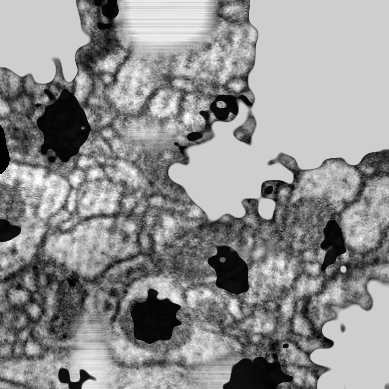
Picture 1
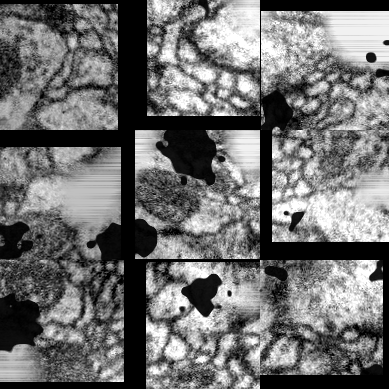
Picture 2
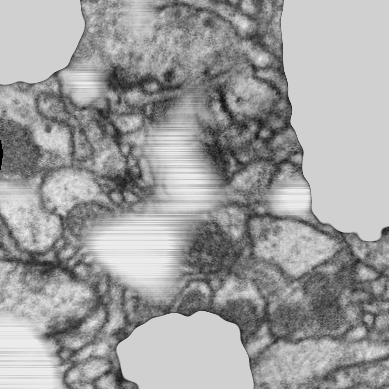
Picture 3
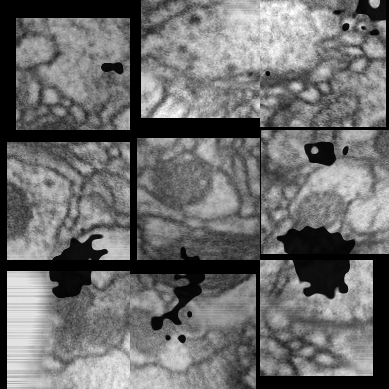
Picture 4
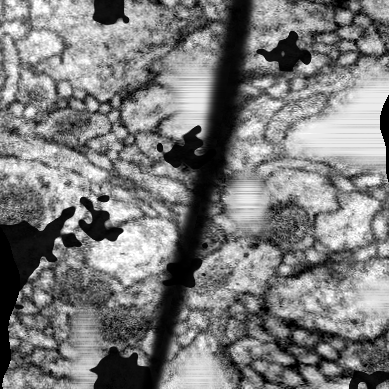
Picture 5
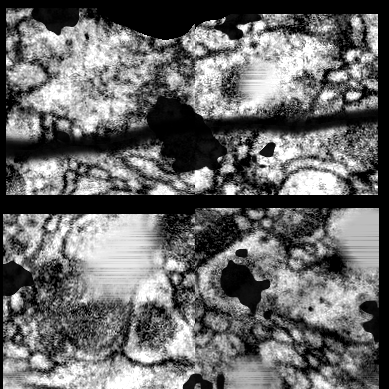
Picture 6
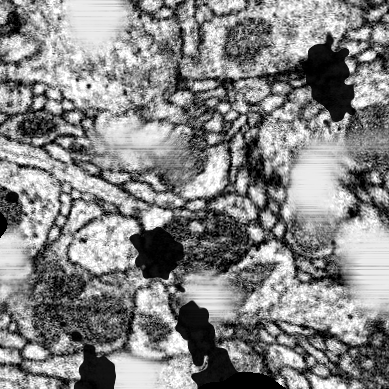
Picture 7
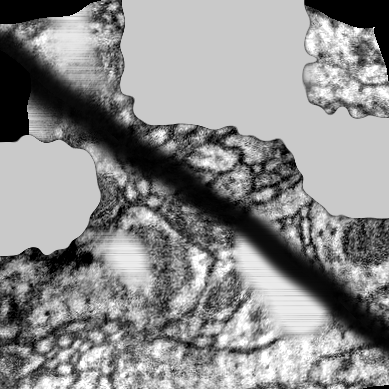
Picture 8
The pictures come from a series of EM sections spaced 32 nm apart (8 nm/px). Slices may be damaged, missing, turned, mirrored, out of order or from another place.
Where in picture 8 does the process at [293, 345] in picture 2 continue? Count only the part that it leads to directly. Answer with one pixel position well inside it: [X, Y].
[210, 158]

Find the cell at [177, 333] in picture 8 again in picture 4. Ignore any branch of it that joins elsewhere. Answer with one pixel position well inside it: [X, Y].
[218, 338]

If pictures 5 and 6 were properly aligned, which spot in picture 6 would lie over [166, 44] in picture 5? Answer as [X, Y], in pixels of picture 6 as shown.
[139, 74]

